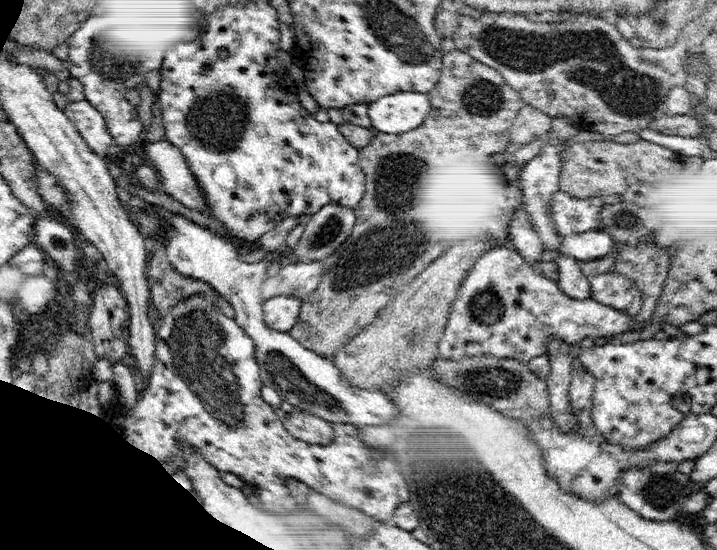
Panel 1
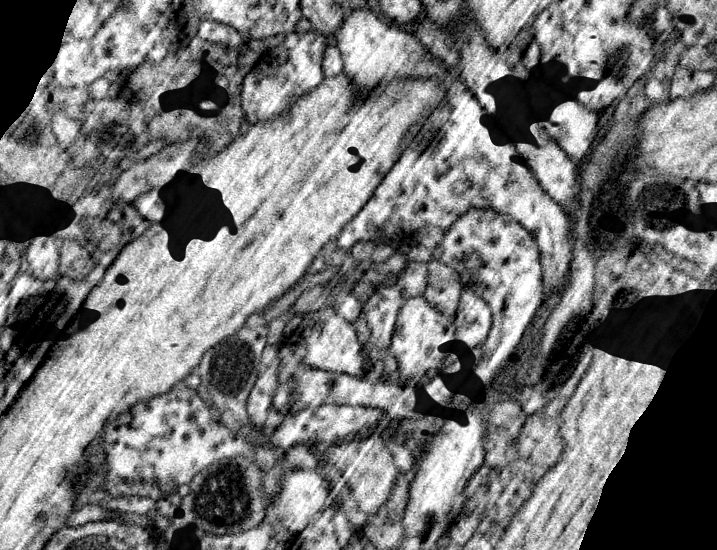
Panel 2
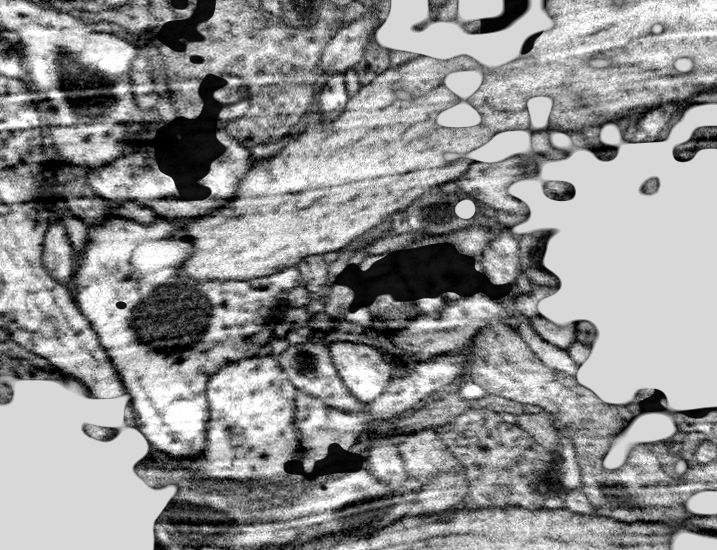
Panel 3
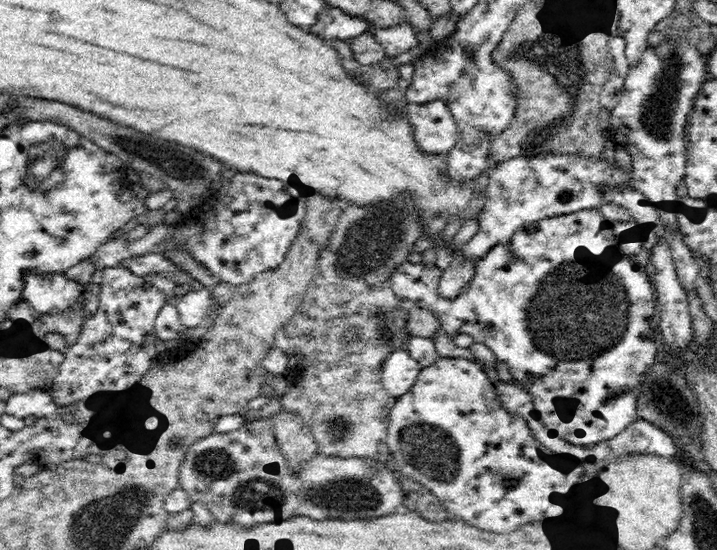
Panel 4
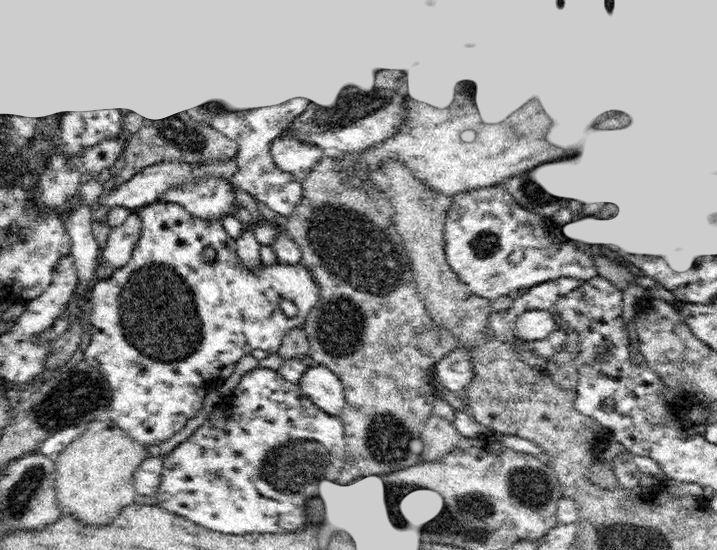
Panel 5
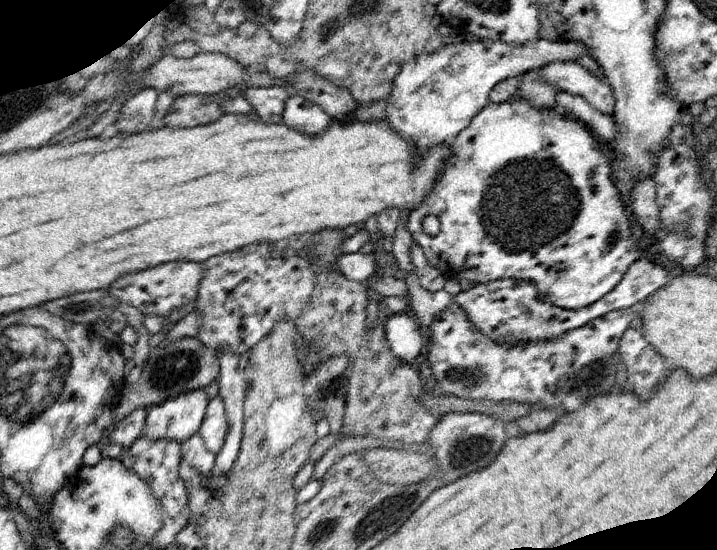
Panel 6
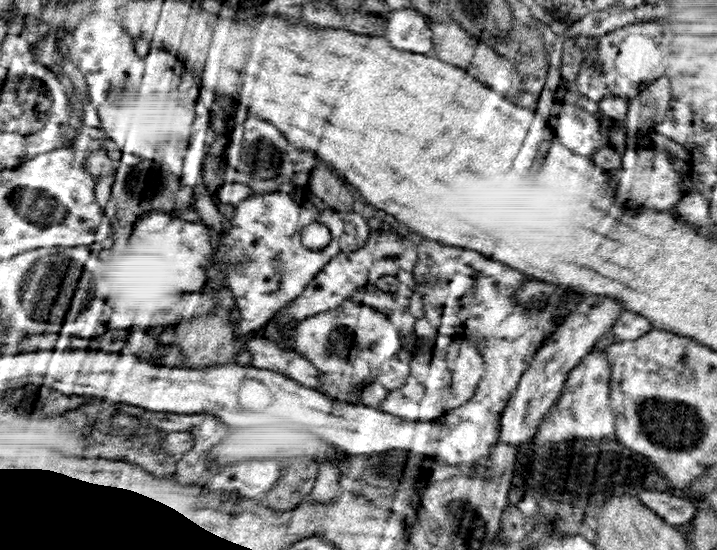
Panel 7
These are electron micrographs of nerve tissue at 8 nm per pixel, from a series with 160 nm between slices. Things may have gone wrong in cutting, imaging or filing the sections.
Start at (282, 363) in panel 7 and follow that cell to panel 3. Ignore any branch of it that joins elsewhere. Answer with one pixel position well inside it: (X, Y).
(251, 433)

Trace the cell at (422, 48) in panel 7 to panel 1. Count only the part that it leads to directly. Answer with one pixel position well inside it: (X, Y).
(282, 312)

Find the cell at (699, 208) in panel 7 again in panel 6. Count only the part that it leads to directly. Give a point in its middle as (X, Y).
(571, 77)

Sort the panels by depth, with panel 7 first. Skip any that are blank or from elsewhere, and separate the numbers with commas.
7, 2, 3, 6, 4, 5, 1

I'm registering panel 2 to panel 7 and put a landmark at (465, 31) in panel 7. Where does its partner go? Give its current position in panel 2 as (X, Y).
(163, 160)

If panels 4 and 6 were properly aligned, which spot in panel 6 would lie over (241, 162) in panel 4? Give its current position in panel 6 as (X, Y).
(174, 260)

